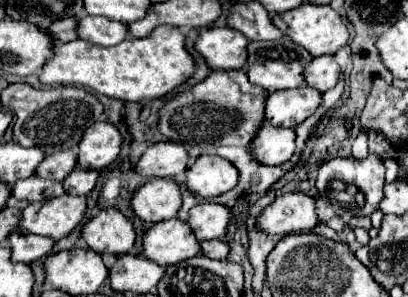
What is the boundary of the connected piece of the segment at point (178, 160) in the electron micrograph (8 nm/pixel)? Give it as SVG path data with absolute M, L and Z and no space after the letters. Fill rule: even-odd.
M156 143L146 149L146 153L136 163L136 171L144 177L164 177L174 179L188 171L188 151L180 143Z

